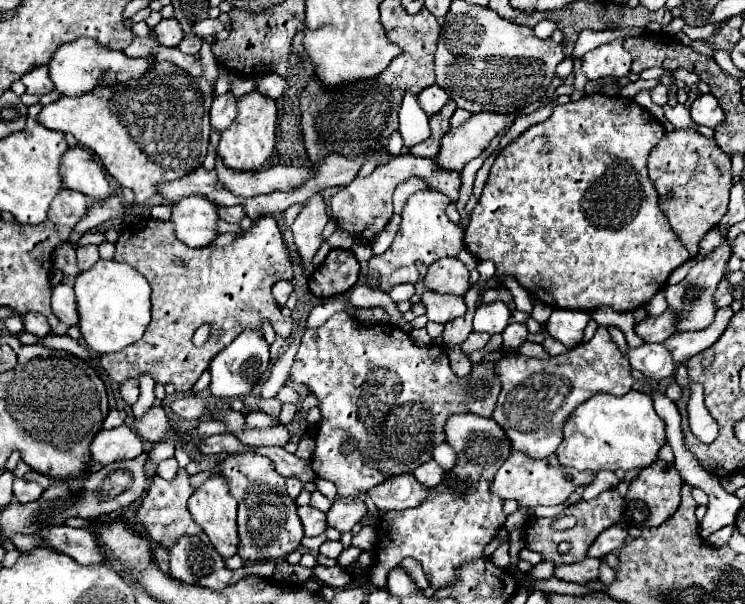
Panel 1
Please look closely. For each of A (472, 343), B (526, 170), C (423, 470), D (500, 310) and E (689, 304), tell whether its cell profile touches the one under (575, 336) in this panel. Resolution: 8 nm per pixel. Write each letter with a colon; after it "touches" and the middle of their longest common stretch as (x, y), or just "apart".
A: apart
B: touches (572, 310)
C: apart
D: apart
E: apart

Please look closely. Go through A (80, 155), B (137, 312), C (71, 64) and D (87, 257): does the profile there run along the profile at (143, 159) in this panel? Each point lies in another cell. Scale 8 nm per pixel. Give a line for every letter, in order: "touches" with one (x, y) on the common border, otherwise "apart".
A: touches (95, 156)
B: apart
C: touches (109, 86)
D: apart

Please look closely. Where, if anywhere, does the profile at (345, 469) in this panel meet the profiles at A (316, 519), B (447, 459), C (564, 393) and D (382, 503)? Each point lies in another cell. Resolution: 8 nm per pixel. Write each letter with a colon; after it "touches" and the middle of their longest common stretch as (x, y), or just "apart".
A: apart
B: touches (434, 447)
C: touches (497, 381)
D: touches (387, 478)

